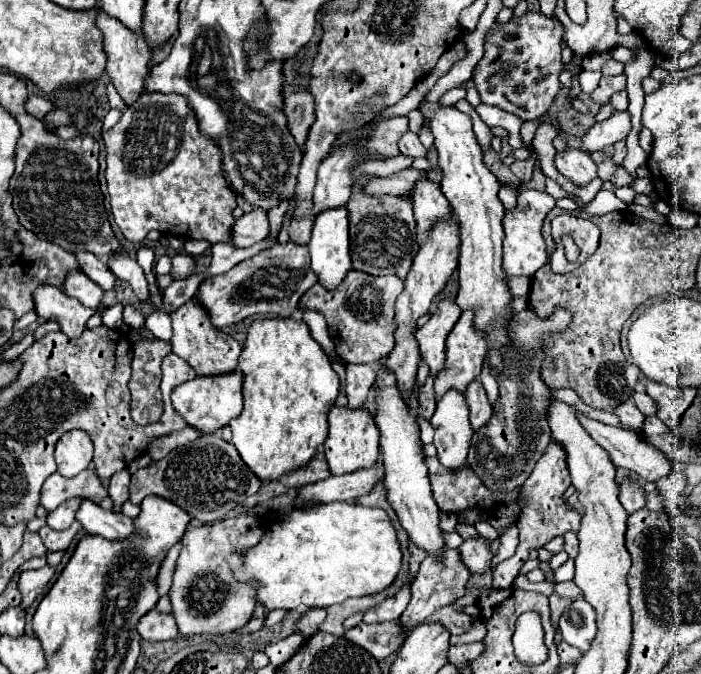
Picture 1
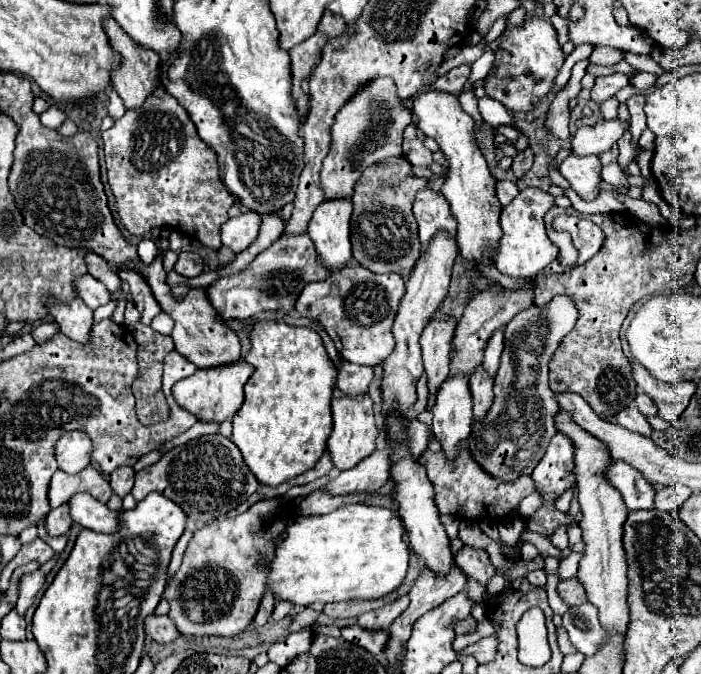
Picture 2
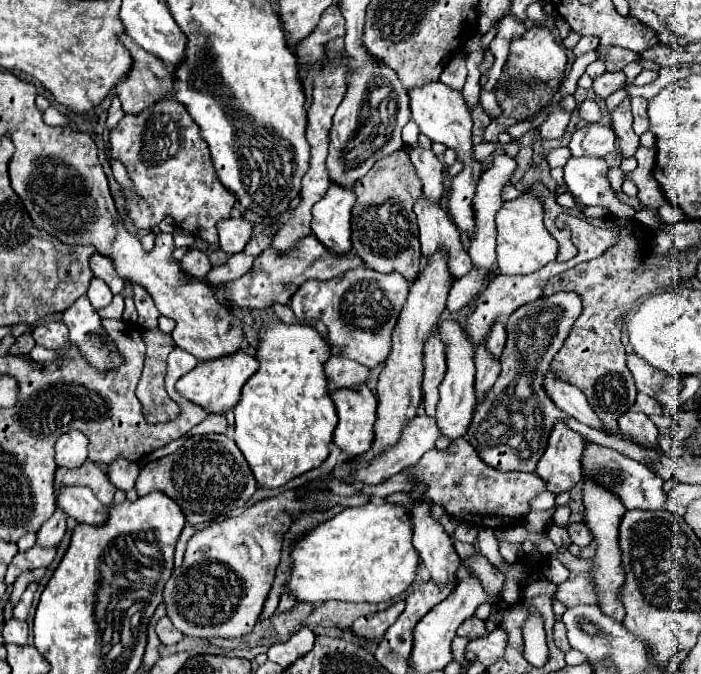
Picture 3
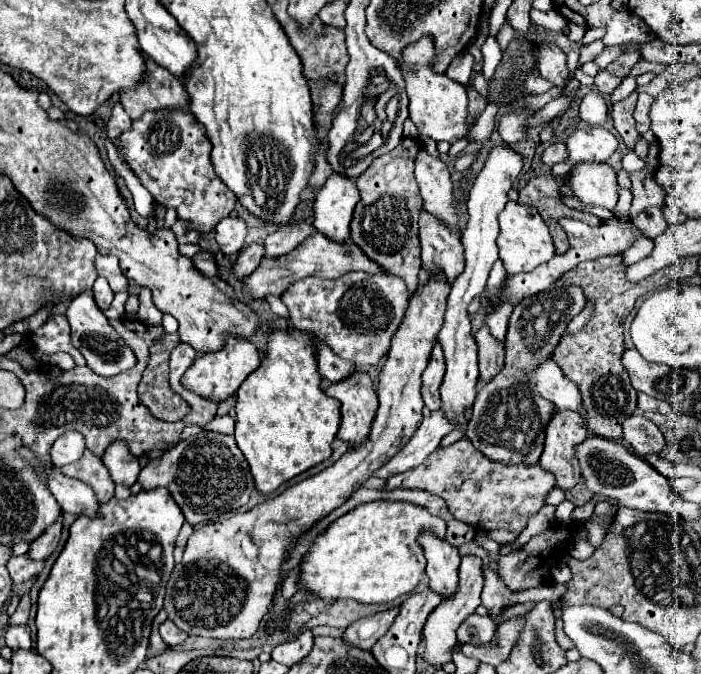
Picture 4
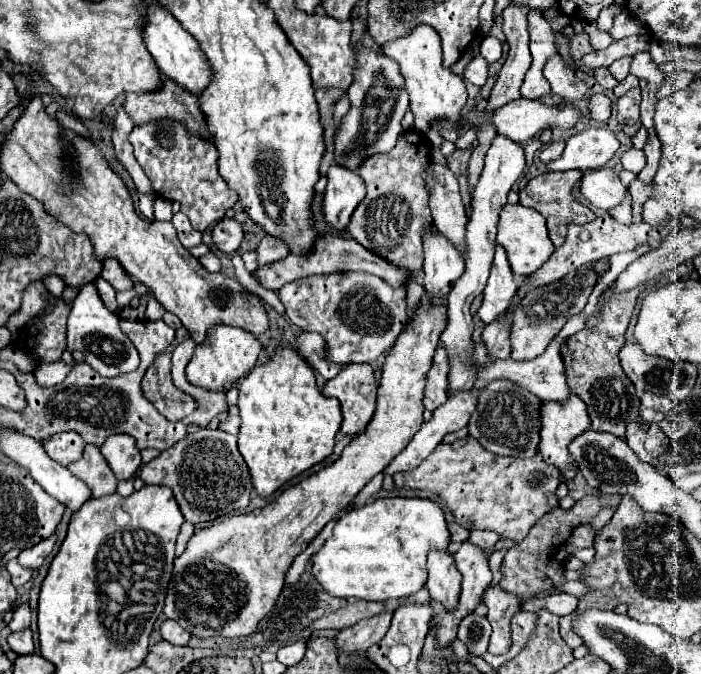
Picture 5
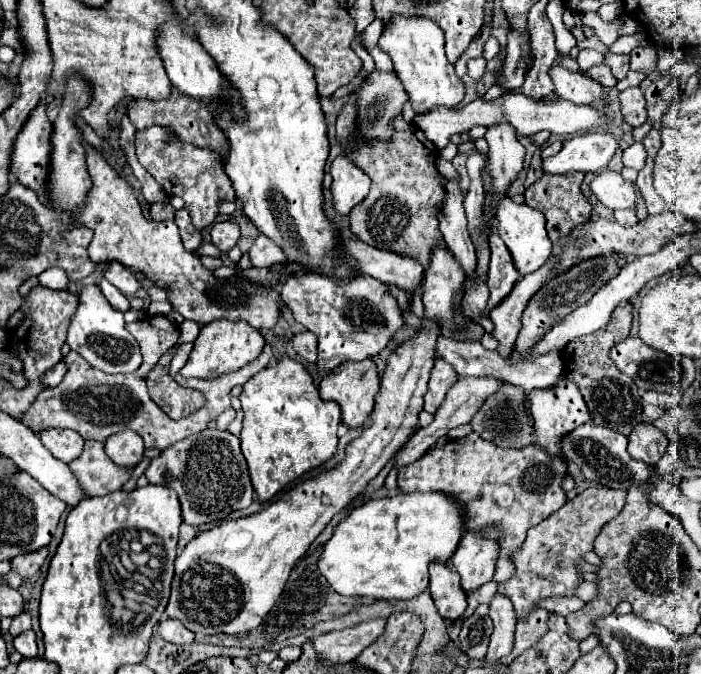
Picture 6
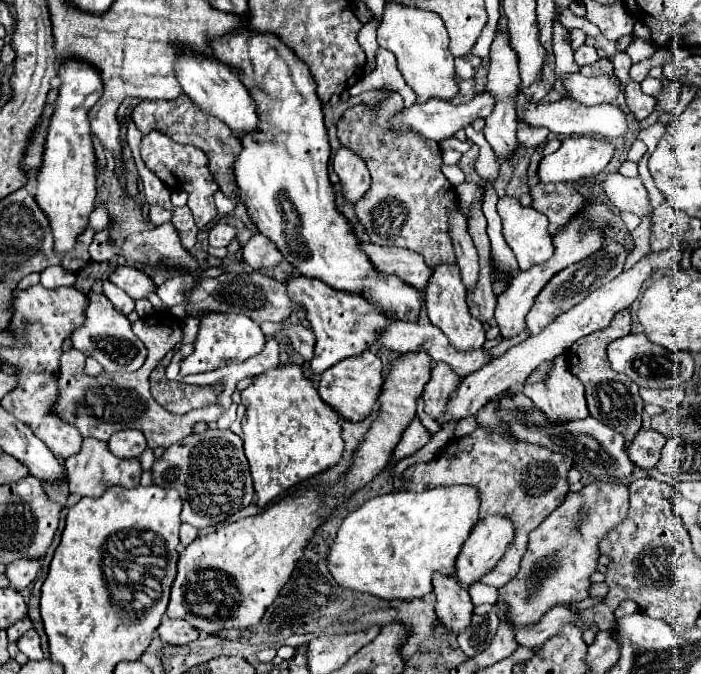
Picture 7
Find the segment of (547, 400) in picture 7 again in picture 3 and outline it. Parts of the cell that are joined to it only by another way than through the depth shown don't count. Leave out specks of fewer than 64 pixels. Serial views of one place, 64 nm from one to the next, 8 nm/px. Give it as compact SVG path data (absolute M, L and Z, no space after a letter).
M556 424L548 440L548 448L538 460L536 474L546 482L546 490L552 494L568 492L582 480L580 458L584 452L584 438L570 430L568 424Z

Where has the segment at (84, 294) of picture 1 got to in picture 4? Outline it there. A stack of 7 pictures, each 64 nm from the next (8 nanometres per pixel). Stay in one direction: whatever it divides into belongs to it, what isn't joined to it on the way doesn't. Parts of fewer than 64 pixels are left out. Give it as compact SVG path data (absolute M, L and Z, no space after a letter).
M98 278L92 286L92 292L94 292L94 300L98 304L100 310L106 310L110 304L112 304L112 298L114 298L114 292L110 290L108 282L104 278Z

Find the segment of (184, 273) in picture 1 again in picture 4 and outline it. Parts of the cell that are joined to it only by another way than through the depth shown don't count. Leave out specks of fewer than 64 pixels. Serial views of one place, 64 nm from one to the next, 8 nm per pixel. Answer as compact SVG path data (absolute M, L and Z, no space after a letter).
M200 250L198 254L192 256L192 264L194 264L194 268L196 268L200 274L204 274L204 276L214 276L216 270L218 270L216 264L214 264L214 256L208 254L208 252L204 252L204 250Z

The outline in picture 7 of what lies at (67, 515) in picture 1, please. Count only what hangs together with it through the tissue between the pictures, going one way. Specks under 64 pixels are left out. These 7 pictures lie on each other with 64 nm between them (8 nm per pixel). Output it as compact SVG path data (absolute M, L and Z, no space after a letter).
M22 558L22 560L14 560L12 564L8 564L6 576L12 582L12 588L16 590L24 590L38 574L38 570L42 568L42 558Z

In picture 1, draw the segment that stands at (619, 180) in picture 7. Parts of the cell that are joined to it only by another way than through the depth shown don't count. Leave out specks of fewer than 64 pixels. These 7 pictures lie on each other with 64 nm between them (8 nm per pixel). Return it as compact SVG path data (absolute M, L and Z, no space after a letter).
M564 148L562 152L556 152L554 166L562 176L570 178L578 186L586 186L596 178L596 164L592 162L590 154L576 148Z

